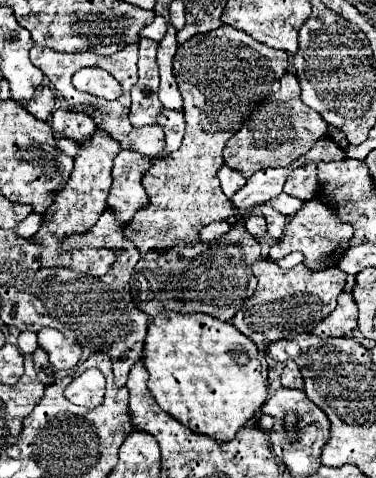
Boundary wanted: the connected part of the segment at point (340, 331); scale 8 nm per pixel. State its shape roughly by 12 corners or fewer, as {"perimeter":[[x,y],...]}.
{"perimeter":[[350,293],[314,327],[318,337],[348,337],[358,327]]}

